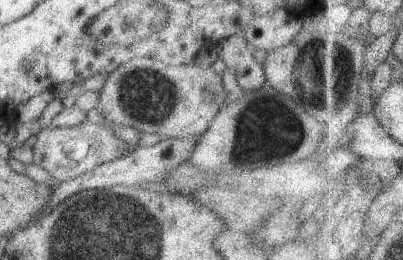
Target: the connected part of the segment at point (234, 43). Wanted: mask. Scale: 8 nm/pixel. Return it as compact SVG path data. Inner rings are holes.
M242 32L228 37L216 48L218 58L232 71L238 86L245 91L258 91L266 79L262 64L258 64L247 49Z

